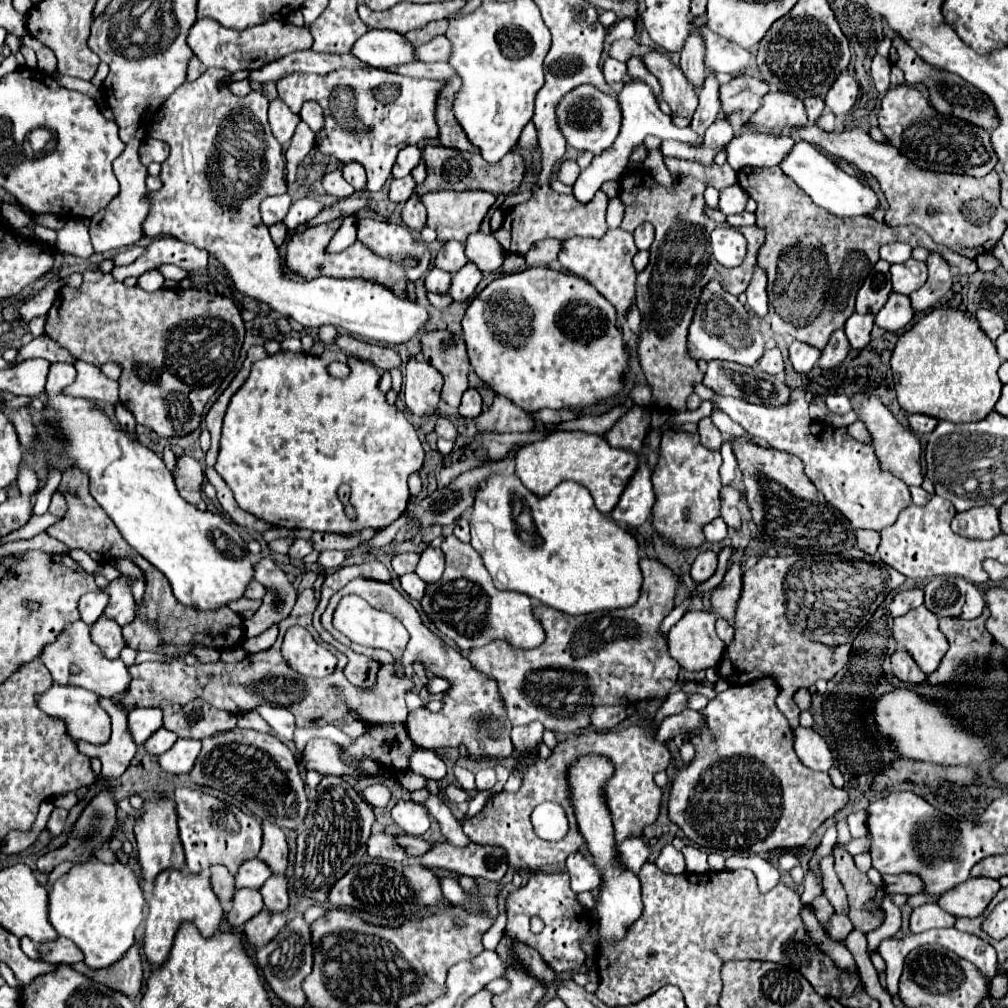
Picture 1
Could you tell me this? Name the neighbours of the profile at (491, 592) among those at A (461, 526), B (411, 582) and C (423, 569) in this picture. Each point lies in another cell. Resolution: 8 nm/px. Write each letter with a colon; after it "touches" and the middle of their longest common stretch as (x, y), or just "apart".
A: touches (460, 540)
B: touches (424, 593)
C: touches (444, 567)

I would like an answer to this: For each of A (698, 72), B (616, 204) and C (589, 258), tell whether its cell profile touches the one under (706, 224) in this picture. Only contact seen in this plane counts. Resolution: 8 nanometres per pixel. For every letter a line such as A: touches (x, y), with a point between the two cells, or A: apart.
A: apart
B: touches (624, 208)
C: touches (635, 288)

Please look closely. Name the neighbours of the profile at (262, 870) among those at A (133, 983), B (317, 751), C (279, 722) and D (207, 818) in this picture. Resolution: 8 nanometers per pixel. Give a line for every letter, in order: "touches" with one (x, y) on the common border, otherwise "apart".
A: apart
B: apart
C: apart
D: touches (242, 864)

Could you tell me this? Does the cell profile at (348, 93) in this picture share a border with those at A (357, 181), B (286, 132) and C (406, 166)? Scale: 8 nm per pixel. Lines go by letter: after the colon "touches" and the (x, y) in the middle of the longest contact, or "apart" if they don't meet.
A: touches (364, 170)
B: touches (286, 105)
C: touches (398, 153)

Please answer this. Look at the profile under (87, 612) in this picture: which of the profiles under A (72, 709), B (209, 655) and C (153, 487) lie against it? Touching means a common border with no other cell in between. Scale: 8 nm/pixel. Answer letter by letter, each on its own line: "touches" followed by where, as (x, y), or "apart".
A: apart
B: apart
C: apart

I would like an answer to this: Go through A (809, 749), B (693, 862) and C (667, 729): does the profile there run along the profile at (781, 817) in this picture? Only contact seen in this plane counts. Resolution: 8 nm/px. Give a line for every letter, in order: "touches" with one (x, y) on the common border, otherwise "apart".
A: touches (802, 762)
B: touches (694, 844)
C: touches (700, 727)

